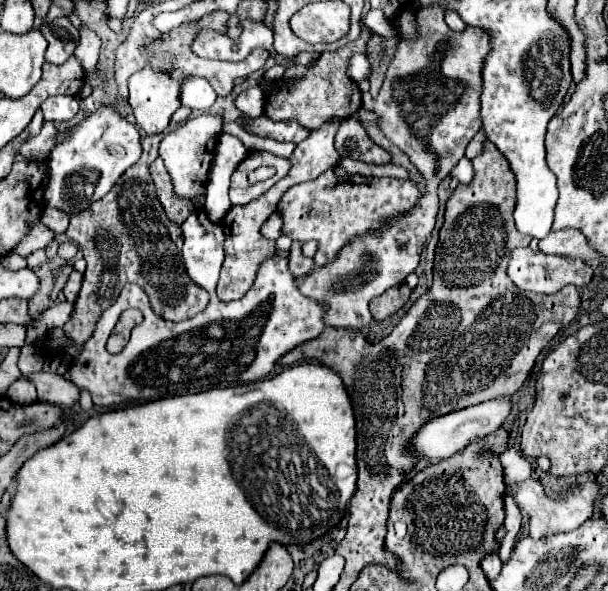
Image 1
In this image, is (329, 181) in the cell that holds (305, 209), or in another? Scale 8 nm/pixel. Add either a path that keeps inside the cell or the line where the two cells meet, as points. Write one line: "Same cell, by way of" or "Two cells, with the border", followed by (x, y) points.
Same cell, by way of (303, 194)

